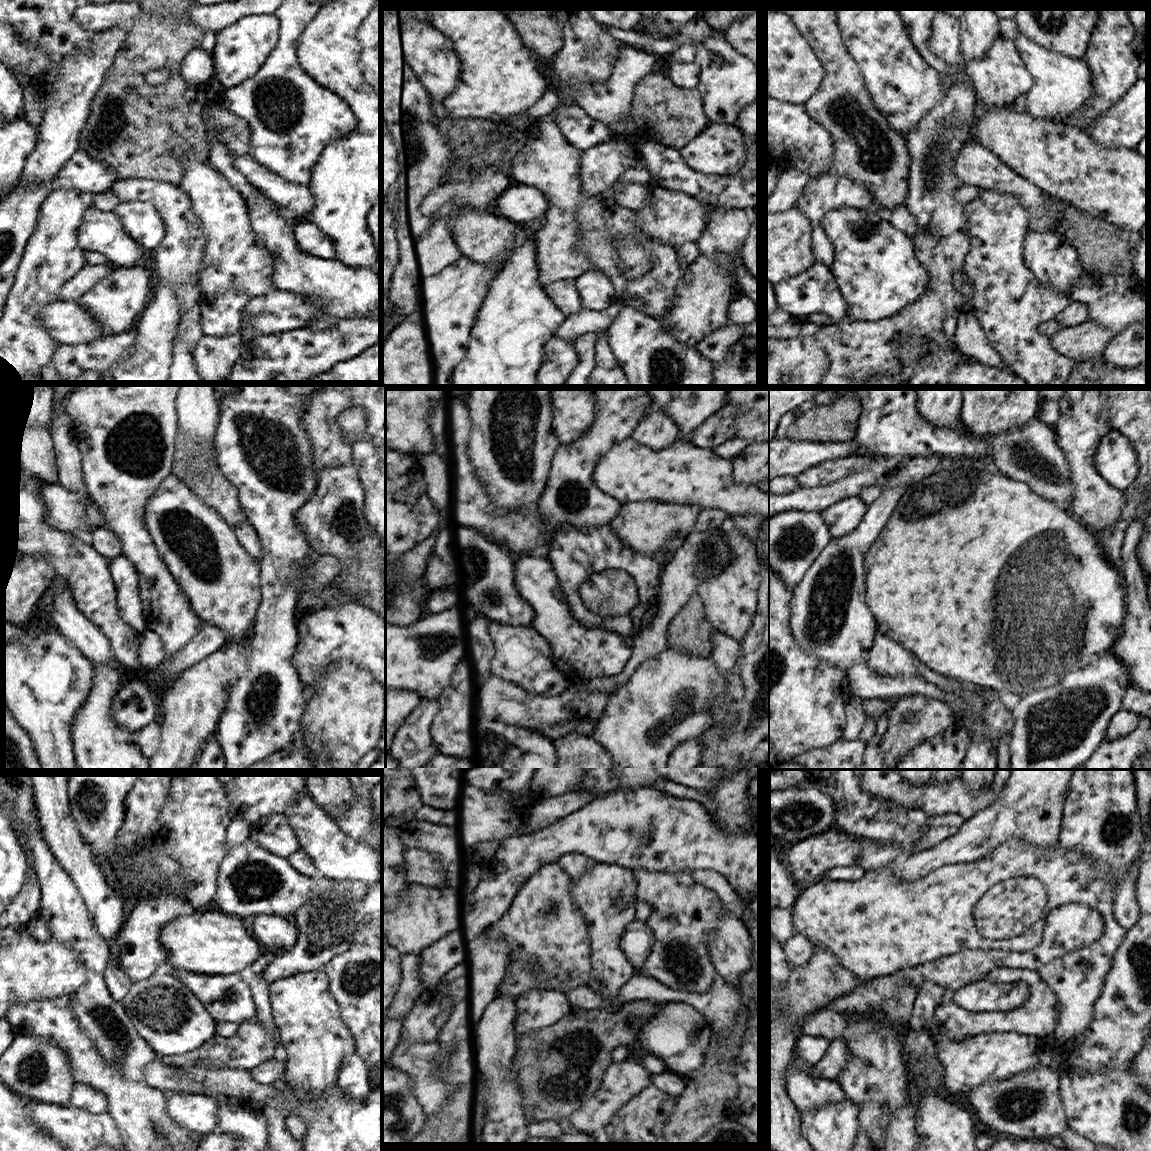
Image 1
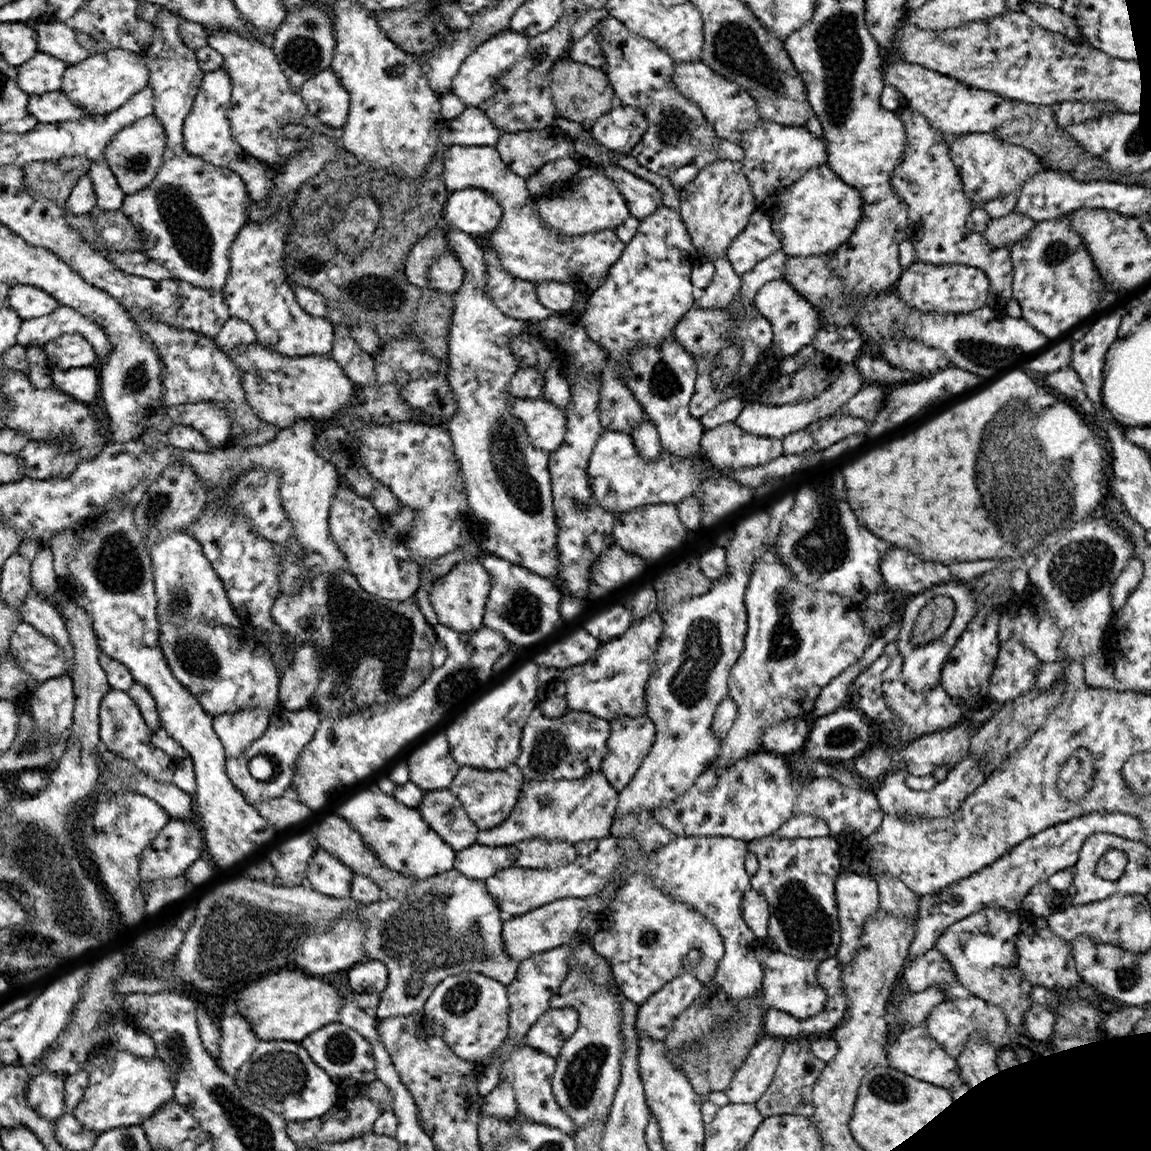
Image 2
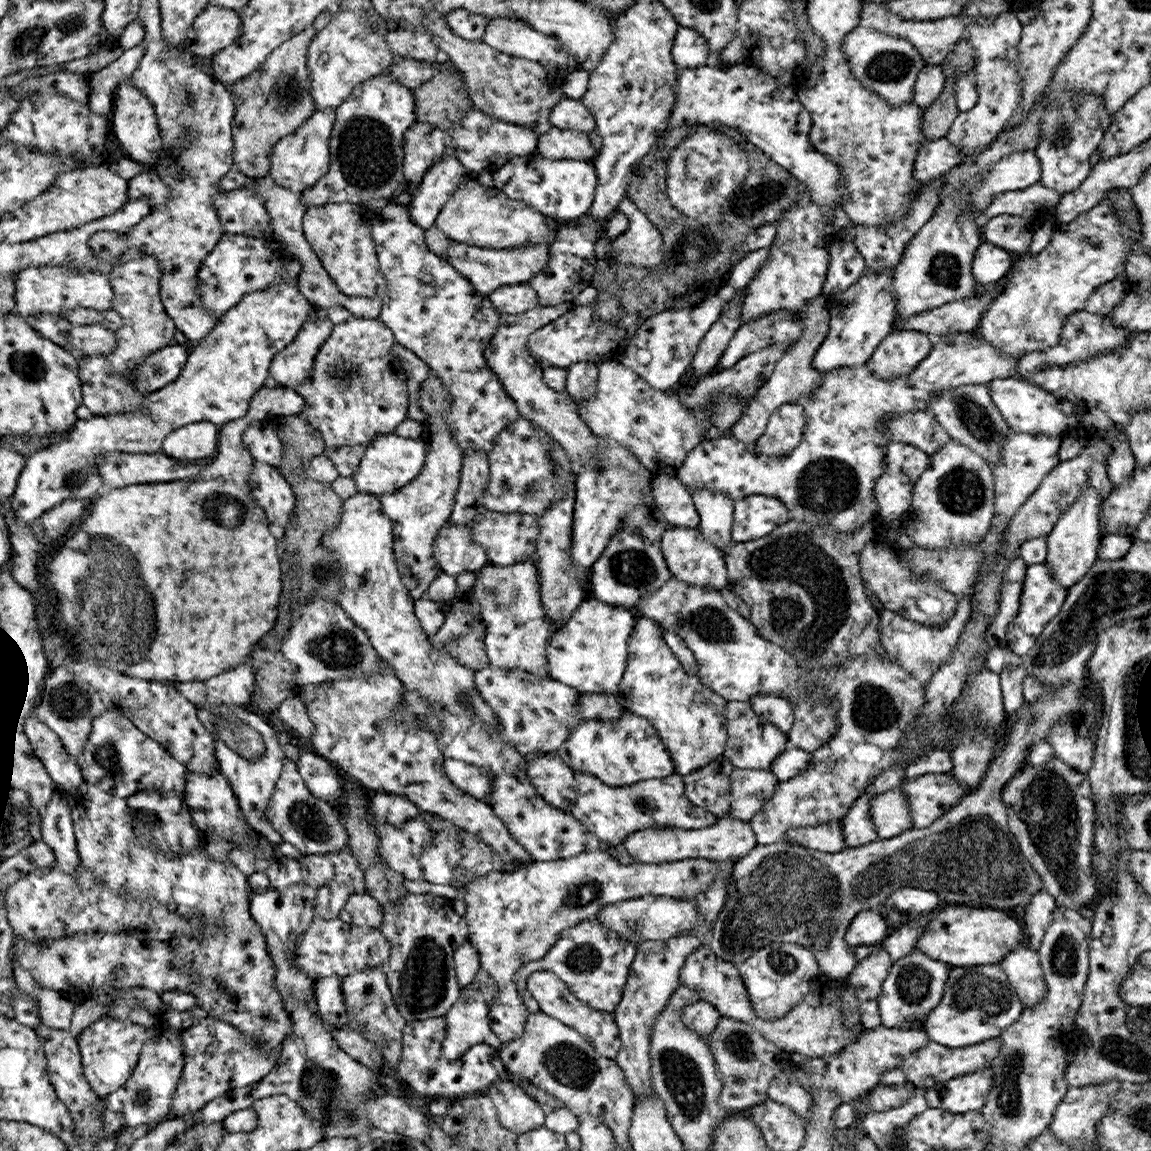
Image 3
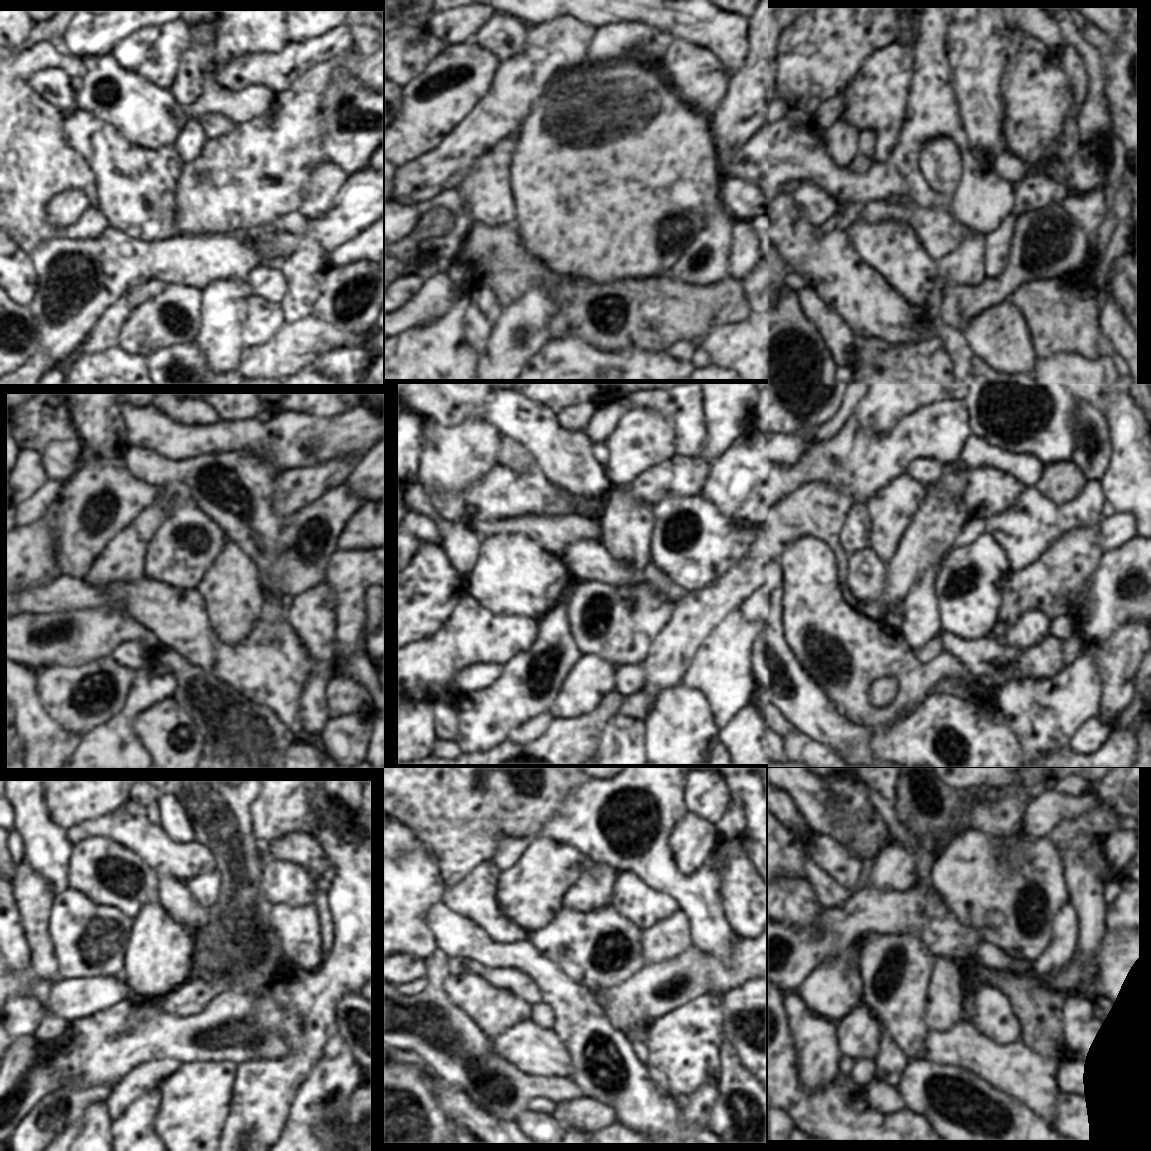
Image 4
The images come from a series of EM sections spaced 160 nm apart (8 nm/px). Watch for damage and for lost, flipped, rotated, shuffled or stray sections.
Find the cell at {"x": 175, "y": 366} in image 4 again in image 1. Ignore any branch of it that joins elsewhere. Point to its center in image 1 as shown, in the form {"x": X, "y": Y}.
{"x": 683, "y": 915}

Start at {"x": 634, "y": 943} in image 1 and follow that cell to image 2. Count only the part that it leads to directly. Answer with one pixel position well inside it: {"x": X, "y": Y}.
{"x": 754, "y": 909}

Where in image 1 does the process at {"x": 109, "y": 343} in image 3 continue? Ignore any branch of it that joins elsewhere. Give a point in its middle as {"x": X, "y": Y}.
{"x": 1085, "y": 340}

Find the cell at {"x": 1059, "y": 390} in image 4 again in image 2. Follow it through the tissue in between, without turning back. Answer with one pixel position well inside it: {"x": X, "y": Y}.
{"x": 639, "y": 73}

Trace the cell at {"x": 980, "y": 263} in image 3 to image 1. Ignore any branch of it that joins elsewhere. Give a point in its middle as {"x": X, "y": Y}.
{"x": 99, "y": 231}

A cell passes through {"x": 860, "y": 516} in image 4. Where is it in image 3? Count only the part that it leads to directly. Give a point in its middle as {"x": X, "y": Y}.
{"x": 517, "y": 299}

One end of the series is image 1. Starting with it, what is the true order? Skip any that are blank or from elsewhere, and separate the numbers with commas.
1, 2, 3, 4

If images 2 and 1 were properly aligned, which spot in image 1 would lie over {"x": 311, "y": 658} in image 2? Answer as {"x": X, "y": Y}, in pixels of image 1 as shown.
{"x": 309, "y": 577}

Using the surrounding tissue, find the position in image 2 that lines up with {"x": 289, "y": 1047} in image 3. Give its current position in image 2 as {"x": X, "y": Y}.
{"x": 967, "y": 957}

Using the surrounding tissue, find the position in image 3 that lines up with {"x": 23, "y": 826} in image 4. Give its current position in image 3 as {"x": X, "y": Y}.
{"x": 871, "y": 1085}

